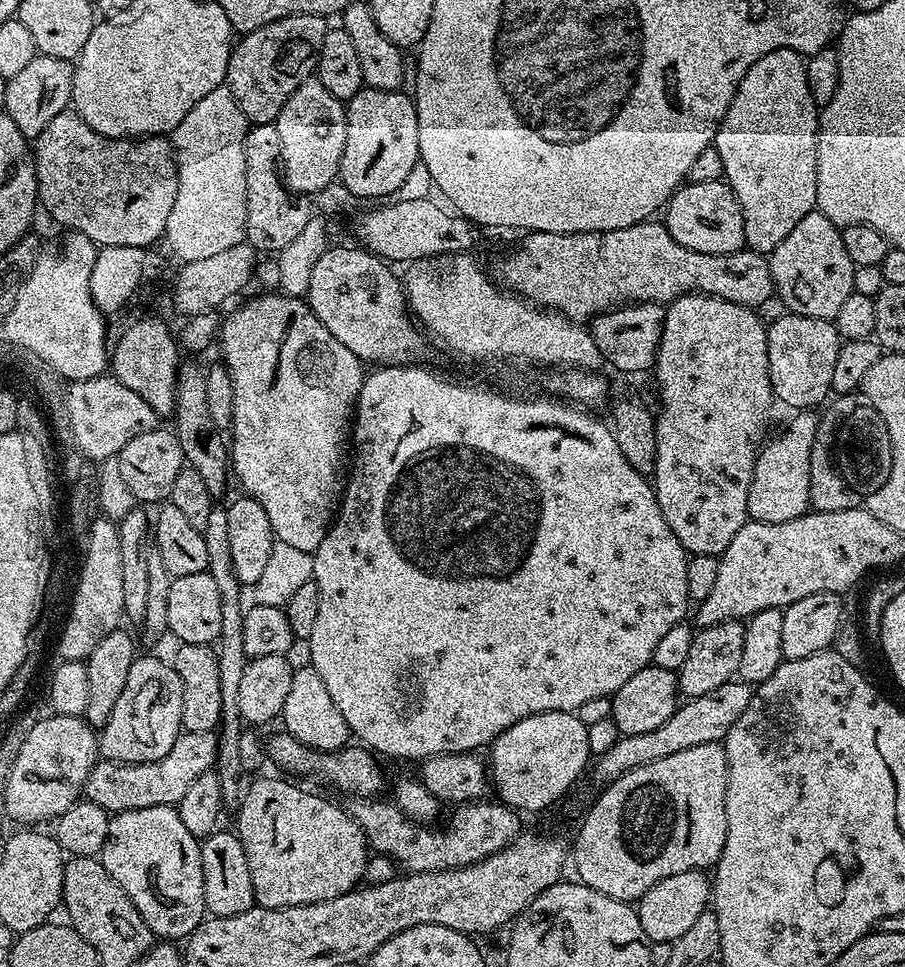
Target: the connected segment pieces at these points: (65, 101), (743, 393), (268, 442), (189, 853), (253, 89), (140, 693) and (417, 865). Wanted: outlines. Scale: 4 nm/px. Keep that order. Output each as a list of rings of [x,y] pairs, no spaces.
[[[38,54],[34,62],[28,63],[21,72],[7,81],[6,102],[2,108],[23,136],[40,136],[42,130],[46,130],[46,126],[50,126],[50,122],[71,105],[72,70],[73,65],[67,60]]]
[[[692,292],[689,296],[679,296],[678,299],[667,305],[664,313],[660,345],[656,351],[655,372],[656,384],[660,387],[661,408],[660,412],[658,408],[654,416],[656,421],[656,465],[651,470],[650,480],[656,489],[662,518],[666,518],[666,526],[670,526],[670,530],[674,530],[674,538],[678,538],[678,542],[682,542],[685,552],[692,556],[715,556],[719,558],[726,550],[726,546],[730,546],[734,534],[738,534],[738,530],[742,530],[742,526],[749,521],[748,494],[750,482],[754,478],[757,455],[769,435],[768,415],[772,412],[774,397],[772,395],[772,383],[770,382],[766,324],[761,320],[759,311],[734,302],[726,302],[717,296],[702,296],[698,292]]]
[[[264,294],[268,296],[256,296],[253,300],[245,302],[241,308],[236,308],[227,317],[223,317],[220,325],[220,334],[218,337],[218,349],[220,348],[219,359],[227,368],[230,378],[234,382],[234,418],[230,429],[230,468],[240,479],[240,484],[244,487],[243,491],[257,500],[266,510],[266,518],[270,518],[272,535],[276,540],[286,542],[286,546],[294,546],[298,550],[306,550],[313,553],[326,538],[328,529],[332,527],[333,520],[336,519],[336,513],[339,509],[341,500],[344,499],[344,489],[346,487],[346,465],[349,463],[350,456],[350,421],[354,416],[356,400],[360,397],[360,391],[364,385],[366,375],[365,365],[322,322],[309,306],[299,296],[287,296],[283,294]]]
[[[172,806],[126,810],[109,819],[106,846],[98,858],[114,882],[126,890],[153,937],[161,941],[183,941],[205,919],[200,845],[201,841],[186,830],[179,811]]]
[[[294,14],[286,18],[278,18],[266,26],[253,32],[243,33],[235,41],[232,57],[228,63],[228,79],[226,85],[233,92],[238,106],[246,119],[252,124],[270,124],[275,122],[282,106],[286,106],[286,98],[302,86],[304,80],[315,73],[318,54],[322,50],[322,38],[326,38],[330,24],[325,17],[314,14]]]
[[[137,655],[126,677],[126,690],[103,728],[98,732],[98,752],[103,759],[119,764],[158,762],[170,754],[170,746],[182,731],[182,678],[175,667],[156,656]]]
[[[356,798],[346,811],[359,822],[373,853],[391,858],[405,873],[442,872],[477,864],[487,856],[498,854],[520,837],[521,813],[503,802],[464,802],[452,812],[445,828],[416,824],[396,807],[381,798]]]

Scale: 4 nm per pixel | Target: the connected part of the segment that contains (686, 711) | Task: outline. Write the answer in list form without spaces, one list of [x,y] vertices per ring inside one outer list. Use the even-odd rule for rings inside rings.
[[[733,678],[718,686],[718,690],[710,690],[707,694],[691,697],[684,702],[688,704],[681,703],[676,707],[674,714],[670,714],[670,718],[666,718],[666,722],[662,722],[658,730],[646,730],[646,734],[623,737],[618,742],[614,742],[610,750],[595,757],[590,768],[593,782],[600,784],[599,786],[607,786],[613,784],[625,772],[643,764],[658,762],[658,758],[670,758],[670,754],[690,750],[690,746],[706,746],[723,742],[730,726],[734,726],[734,722],[738,722],[738,718],[746,714],[746,706],[750,706],[753,691],[753,685],[747,684],[745,680]]]

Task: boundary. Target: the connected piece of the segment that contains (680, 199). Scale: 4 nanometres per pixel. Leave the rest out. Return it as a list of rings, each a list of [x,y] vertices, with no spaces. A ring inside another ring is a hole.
[[[724,180],[681,184],[663,209],[662,223],[674,242],[702,254],[725,256],[745,247],[744,219],[740,203],[732,187]]]

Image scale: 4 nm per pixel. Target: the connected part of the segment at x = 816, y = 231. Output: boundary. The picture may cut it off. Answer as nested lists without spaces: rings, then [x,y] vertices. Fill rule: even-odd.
[[[814,210],[769,253],[773,289],[793,315],[835,321],[840,307],[854,291],[855,264],[842,243],[841,229]]]

